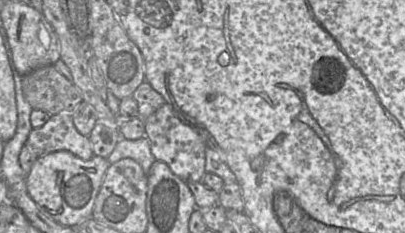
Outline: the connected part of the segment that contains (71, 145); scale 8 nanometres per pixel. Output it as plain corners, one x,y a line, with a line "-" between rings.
67,112
51,115
43,126
31,130
20,151
19,164
27,174
32,167
31,153
42,157
63,150
83,160
94,157
89,138
78,132
71,114

